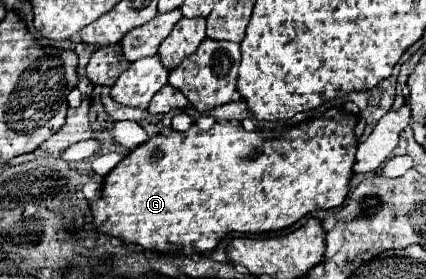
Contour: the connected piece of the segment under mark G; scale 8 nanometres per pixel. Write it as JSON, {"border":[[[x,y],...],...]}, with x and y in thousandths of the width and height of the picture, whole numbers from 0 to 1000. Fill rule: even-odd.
{"border":[[[777,387],[739,430],[669,466],[655,495],[617,487],[608,466],[580,473],[547,437],[505,437],[491,473],[472,473],[462,444],[453,444],[439,473],[401,466],[397,480],[369,480],[308,538],[246,631],[237,717],[214,731],[218,803],[246,839],[284,853],[293,875],[420,910],[491,903],[538,832],[613,839],[674,817],[721,760],[791,746],[810,724],[843,516],[833,452],[833,409],[805,387]]]}

